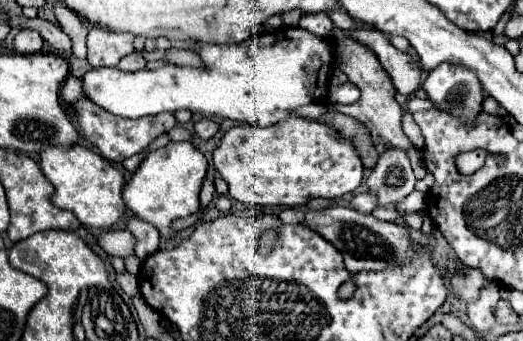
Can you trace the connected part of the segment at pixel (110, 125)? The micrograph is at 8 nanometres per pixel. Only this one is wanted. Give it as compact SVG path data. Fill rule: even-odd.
M79 99L75 103L75 111L77 111L77 119L79 119L79 129L81 135L93 143L99 153L115 163L125 161L131 155L137 155L139 151L143 151L155 137L167 133L169 129L173 129L177 125L175 117L171 113L161 113L161 115L153 115L153 117L141 117L141 119L123 119L117 117L101 107L97 107L91 99Z

